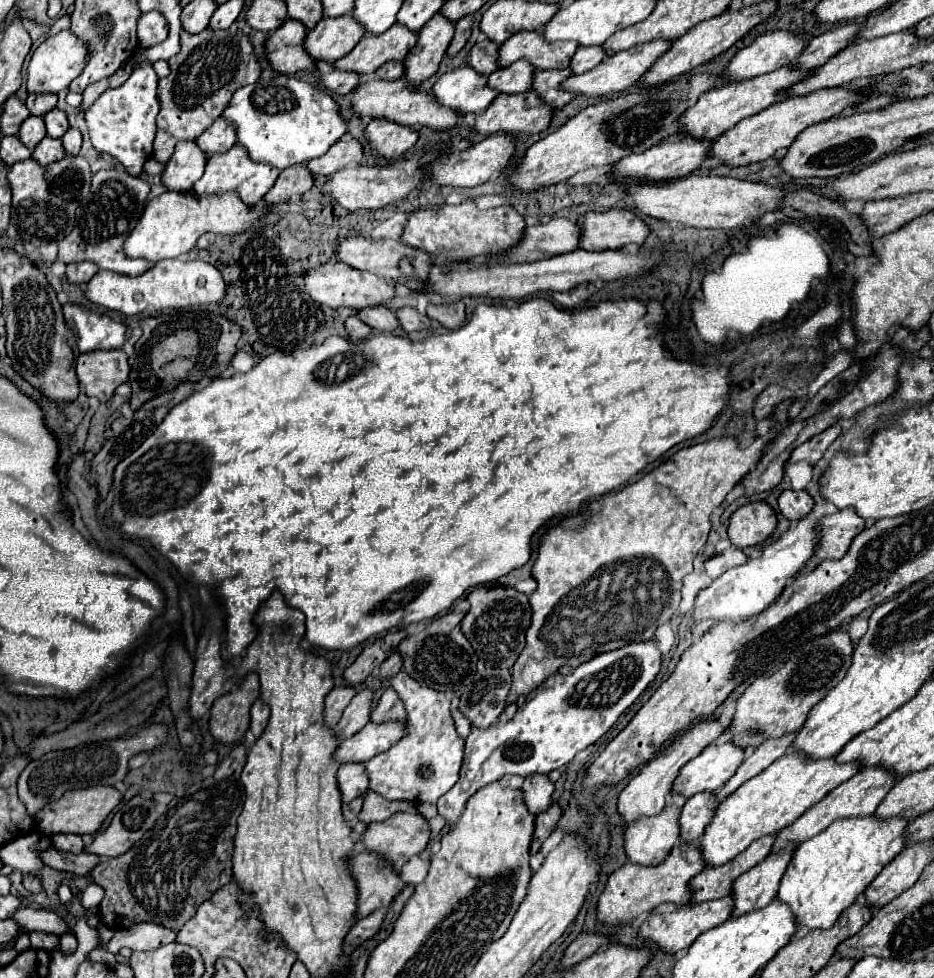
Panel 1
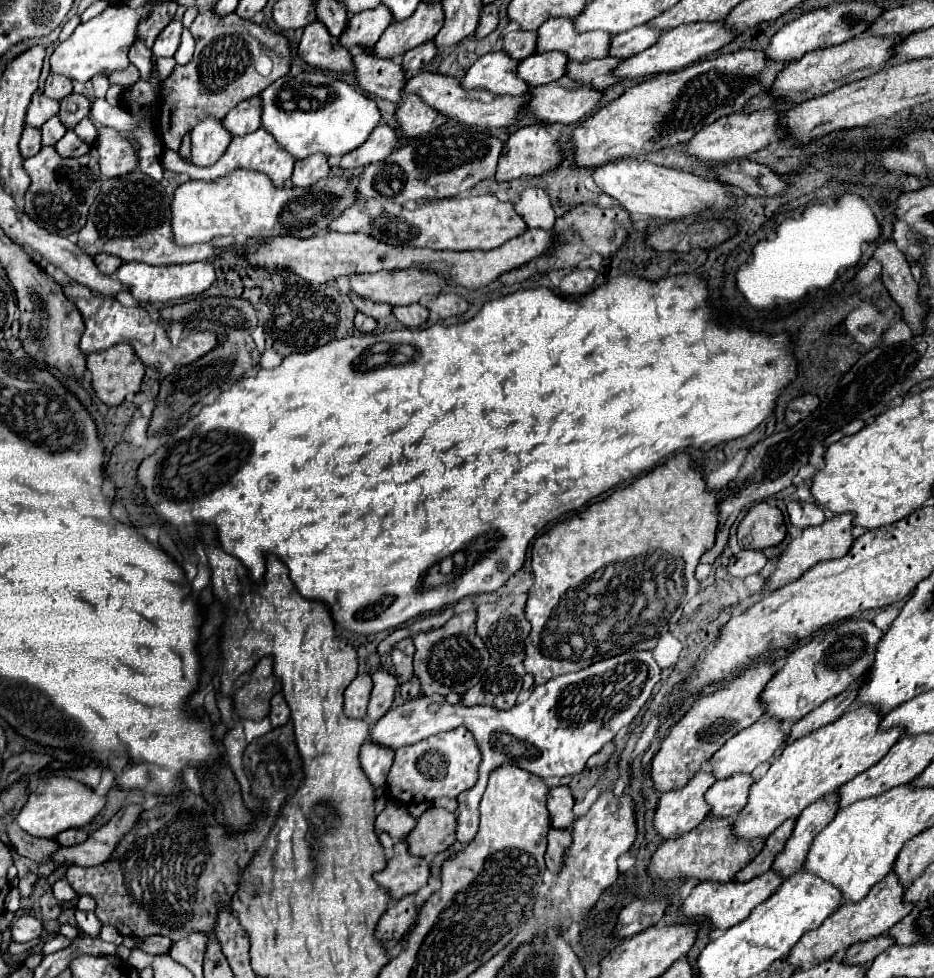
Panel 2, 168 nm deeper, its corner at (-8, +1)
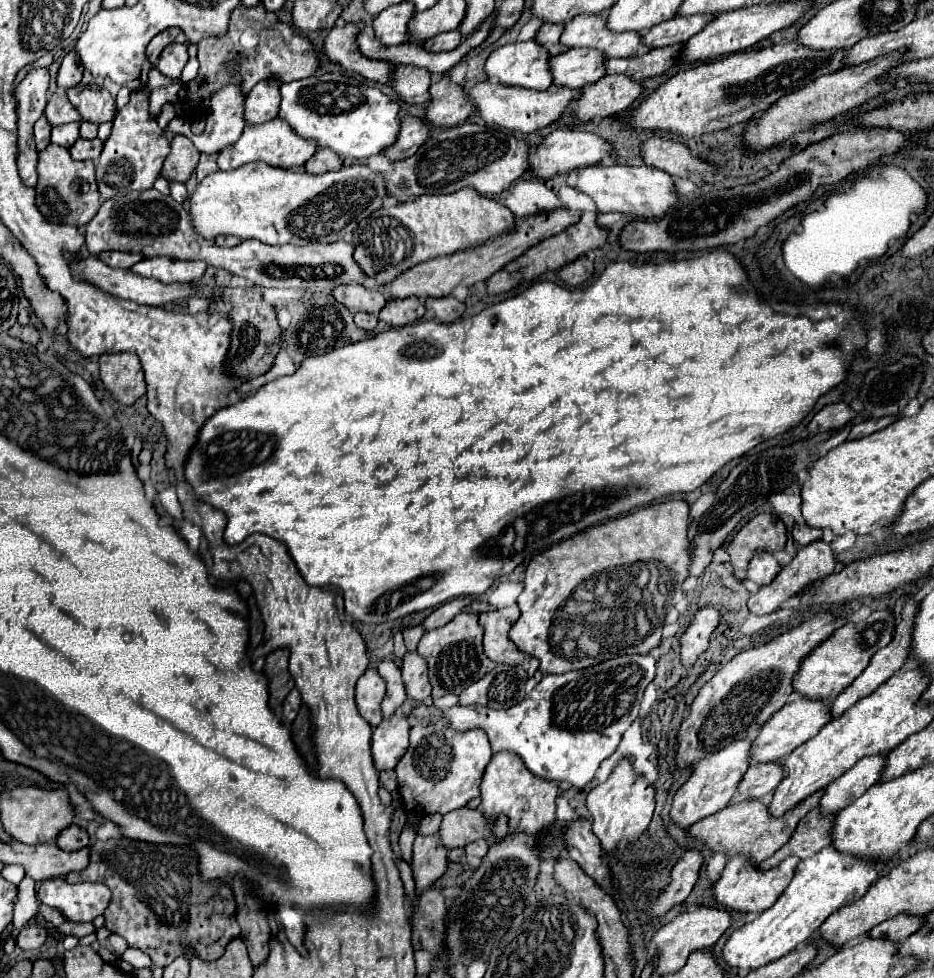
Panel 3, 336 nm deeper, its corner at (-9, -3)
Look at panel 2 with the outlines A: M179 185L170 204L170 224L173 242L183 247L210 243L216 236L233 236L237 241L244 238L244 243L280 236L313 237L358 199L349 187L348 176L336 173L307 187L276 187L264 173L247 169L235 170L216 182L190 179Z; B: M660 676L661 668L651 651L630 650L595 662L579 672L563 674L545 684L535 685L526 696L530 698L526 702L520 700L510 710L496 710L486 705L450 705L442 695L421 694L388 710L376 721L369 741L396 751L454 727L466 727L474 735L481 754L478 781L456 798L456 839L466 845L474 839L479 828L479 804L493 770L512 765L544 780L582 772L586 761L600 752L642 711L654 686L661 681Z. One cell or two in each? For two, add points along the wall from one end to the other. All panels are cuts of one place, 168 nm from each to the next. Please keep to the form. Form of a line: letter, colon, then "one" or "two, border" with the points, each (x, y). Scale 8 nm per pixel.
A: one
B: one

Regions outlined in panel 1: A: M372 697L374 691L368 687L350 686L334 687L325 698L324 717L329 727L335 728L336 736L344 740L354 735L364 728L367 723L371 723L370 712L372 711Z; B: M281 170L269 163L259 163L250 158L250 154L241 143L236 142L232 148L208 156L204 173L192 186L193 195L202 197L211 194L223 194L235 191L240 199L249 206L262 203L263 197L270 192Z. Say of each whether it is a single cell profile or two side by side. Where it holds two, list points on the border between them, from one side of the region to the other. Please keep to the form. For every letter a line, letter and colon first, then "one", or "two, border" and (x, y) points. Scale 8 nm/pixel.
A: two, border (358, 688), (343, 709), (335, 727)
B: one

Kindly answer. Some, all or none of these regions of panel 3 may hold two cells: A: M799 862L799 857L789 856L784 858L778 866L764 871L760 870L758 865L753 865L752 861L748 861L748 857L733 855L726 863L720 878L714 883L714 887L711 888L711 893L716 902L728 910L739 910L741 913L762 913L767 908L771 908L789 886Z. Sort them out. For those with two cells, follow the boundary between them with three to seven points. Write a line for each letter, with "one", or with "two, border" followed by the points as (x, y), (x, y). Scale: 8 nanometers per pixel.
A: one

